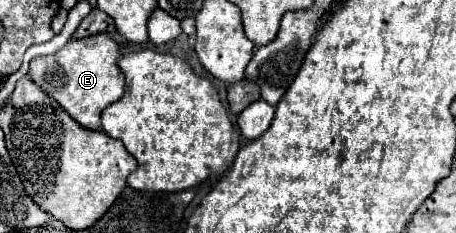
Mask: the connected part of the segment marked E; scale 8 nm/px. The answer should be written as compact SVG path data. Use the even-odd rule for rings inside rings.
M108 35L72 39L54 55L36 57L30 63L28 77L86 129L100 129L100 113L124 93L124 75L118 69L118 45Z

